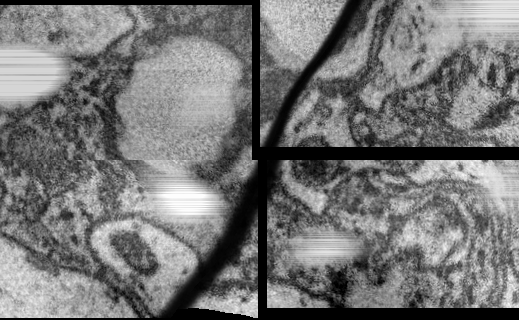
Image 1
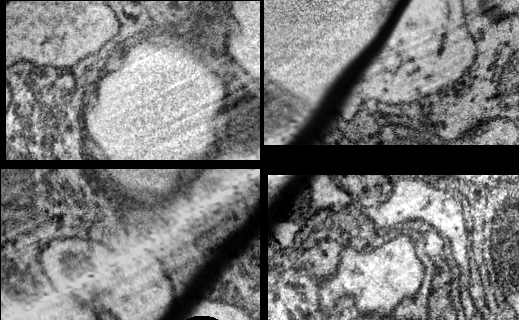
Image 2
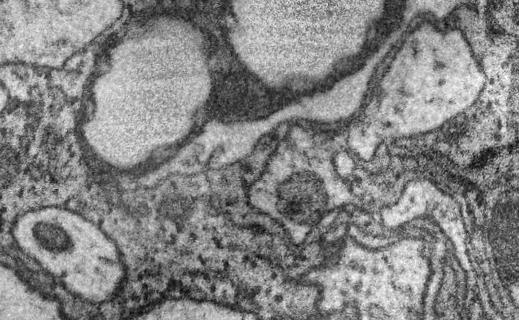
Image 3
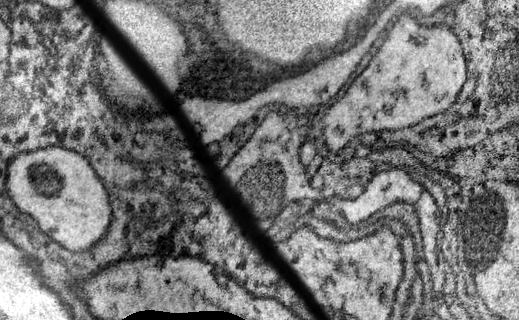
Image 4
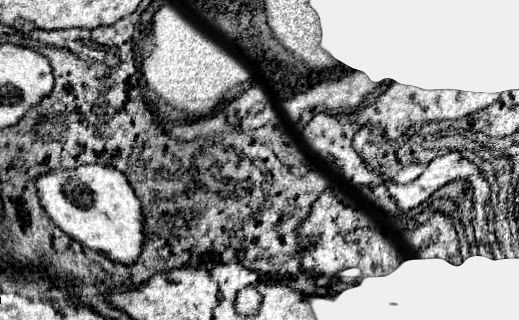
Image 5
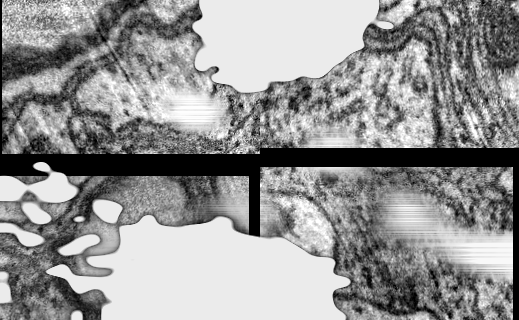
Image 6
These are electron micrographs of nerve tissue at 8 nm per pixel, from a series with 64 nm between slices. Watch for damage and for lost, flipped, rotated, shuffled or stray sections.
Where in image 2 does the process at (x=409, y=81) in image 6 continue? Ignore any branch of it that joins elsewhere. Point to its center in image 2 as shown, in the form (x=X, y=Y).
(x=378, y=280)

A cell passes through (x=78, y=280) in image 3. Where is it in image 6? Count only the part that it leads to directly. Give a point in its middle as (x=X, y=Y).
(x=293, y=233)

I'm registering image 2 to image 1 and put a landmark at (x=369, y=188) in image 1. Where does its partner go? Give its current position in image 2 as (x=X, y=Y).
(x=333, y=229)

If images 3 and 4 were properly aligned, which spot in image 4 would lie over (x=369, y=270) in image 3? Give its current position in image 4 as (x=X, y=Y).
(x=333, y=270)

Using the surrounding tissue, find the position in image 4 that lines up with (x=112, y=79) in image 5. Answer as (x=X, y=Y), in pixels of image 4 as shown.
(x=70, y=60)

